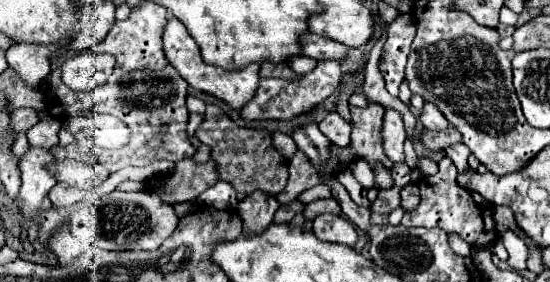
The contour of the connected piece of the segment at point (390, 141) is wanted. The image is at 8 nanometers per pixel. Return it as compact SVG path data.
M387 109L385 121L383 121L383 149L393 163L403 163L403 159L405 159L405 155L403 155L405 139L407 139L407 135L405 135L405 129L403 129L401 113Z

